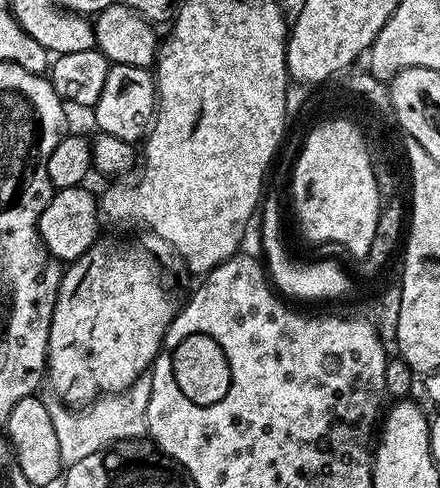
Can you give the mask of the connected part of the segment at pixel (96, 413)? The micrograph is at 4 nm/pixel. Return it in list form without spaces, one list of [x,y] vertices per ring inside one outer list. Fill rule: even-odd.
[[[145,373],[134,385],[118,394],[104,395],[86,408],[72,410],[60,400],[50,397],[45,400],[47,412],[54,424],[58,438],[59,456],[64,466],[69,467],[122,440],[143,438],[147,434],[150,391],[153,388],[151,374]]]

